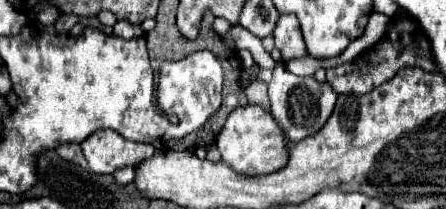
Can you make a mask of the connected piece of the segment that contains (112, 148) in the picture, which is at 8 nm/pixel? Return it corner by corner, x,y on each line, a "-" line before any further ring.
99,129
95,133
91,133
83,143
79,145
61,145
57,149
57,153
71,161
71,163
77,163
79,167
83,167
85,171
91,171
91,173
115,173
117,169
121,167
127,167
127,165
139,165
143,163
145,159
153,157
153,145
145,145
145,143
135,143
135,141
129,141
125,137
121,137
117,131
113,129

